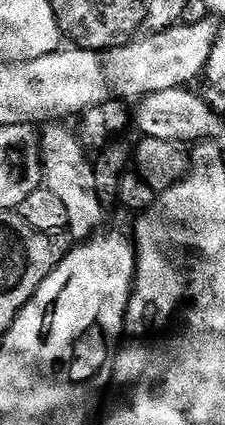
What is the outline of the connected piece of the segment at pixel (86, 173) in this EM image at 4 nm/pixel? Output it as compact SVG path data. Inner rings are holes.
M51 123L40 136L42 182L44 188L51 190L58 199L67 206L69 227L68 236L80 243L93 236L102 228L101 220L107 213L106 205L99 199L99 191L95 187L95 171L93 161L87 156L87 150L76 136L69 134L61 123Z

